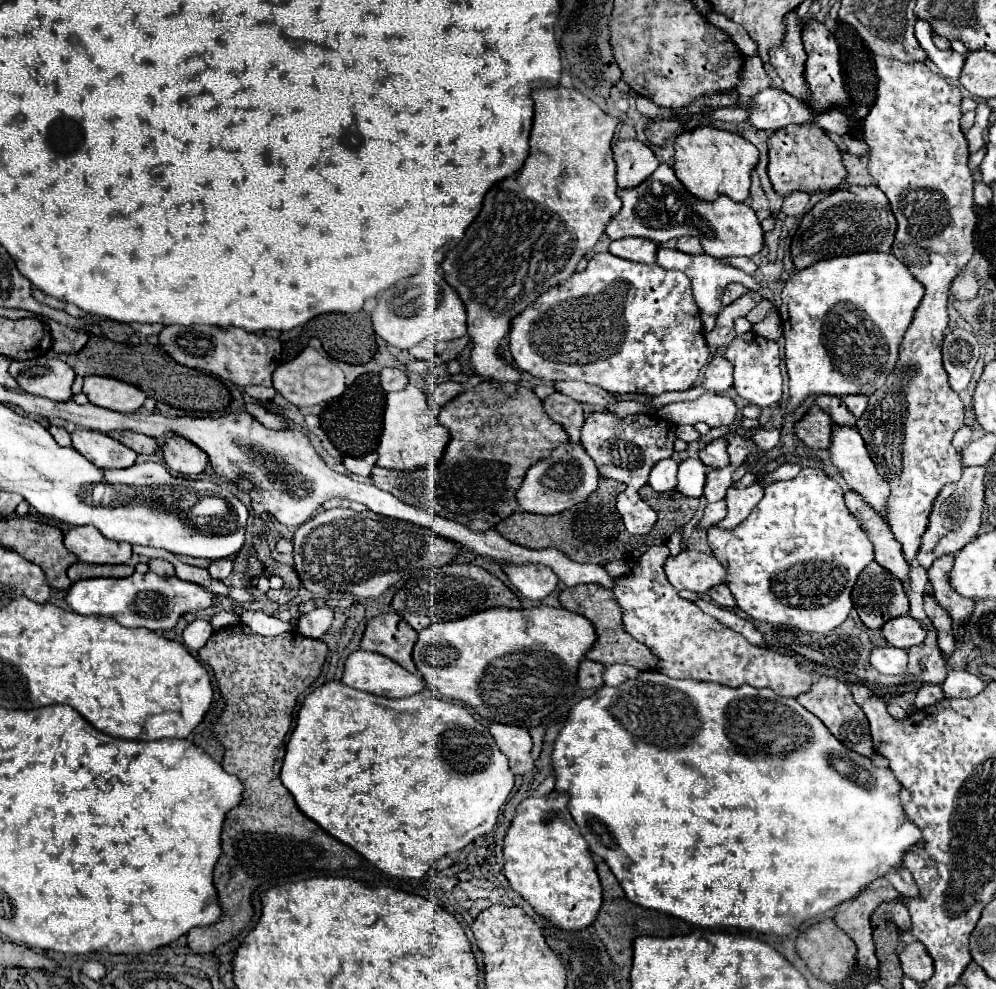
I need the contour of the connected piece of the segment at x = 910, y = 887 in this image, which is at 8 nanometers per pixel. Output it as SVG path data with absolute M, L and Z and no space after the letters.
M904 866L892 870L888 876L884 876L884 880L888 880L888 884L892 884L904 896L918 896L918 886Z

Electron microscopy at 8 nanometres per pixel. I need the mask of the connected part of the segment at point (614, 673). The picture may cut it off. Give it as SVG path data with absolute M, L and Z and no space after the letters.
M612 664L612 666L606 666L604 668L604 684L606 686L618 686L622 684L624 680L630 680L630 678L636 678L640 672L628 664Z

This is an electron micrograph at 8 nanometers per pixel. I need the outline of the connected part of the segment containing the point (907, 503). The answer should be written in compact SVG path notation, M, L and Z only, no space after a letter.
M874 56L876 66L876 98L864 118L864 142L868 144L868 172L874 176L876 186L886 192L892 214L896 216L896 236L892 254L910 270L910 274L926 288L926 294L916 308L914 320L902 340L900 356L892 376L888 376L882 390L876 390L868 398L864 416L856 420L856 428L864 438L868 454L876 464L880 476L888 480L892 492L888 496L886 520L892 534L902 546L906 560L912 564L920 548L920 540L928 528L928 516L940 488L960 480L962 464L960 454L952 446L952 436L964 426L964 404L958 394L948 386L948 374L942 366L942 338L948 324L946 300L956 272L964 268L974 254L972 230L976 226L974 216L974 192L972 172L968 168L968 146L960 130L960 104L962 92L958 86L948 84L942 76L934 74L924 62L900 62L892 58Z

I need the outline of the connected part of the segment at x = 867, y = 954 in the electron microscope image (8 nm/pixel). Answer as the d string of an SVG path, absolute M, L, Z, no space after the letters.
M880 886L862 892L848 904L844 904L836 916L834 922L854 940L858 952L856 962L860 966L866 966L874 970L878 966L876 954L874 954L874 942L872 942L872 928L870 928L870 914L876 910L878 904L886 900L894 900L898 892L892 886Z

